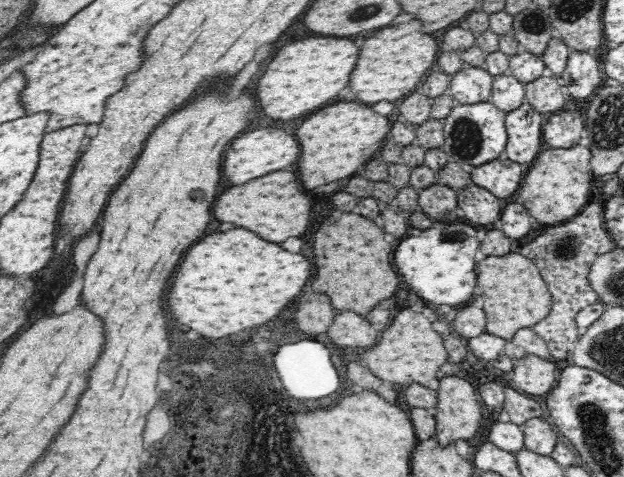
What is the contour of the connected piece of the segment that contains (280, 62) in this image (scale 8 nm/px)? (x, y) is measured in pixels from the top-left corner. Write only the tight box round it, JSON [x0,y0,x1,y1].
[256,37,360,121]

